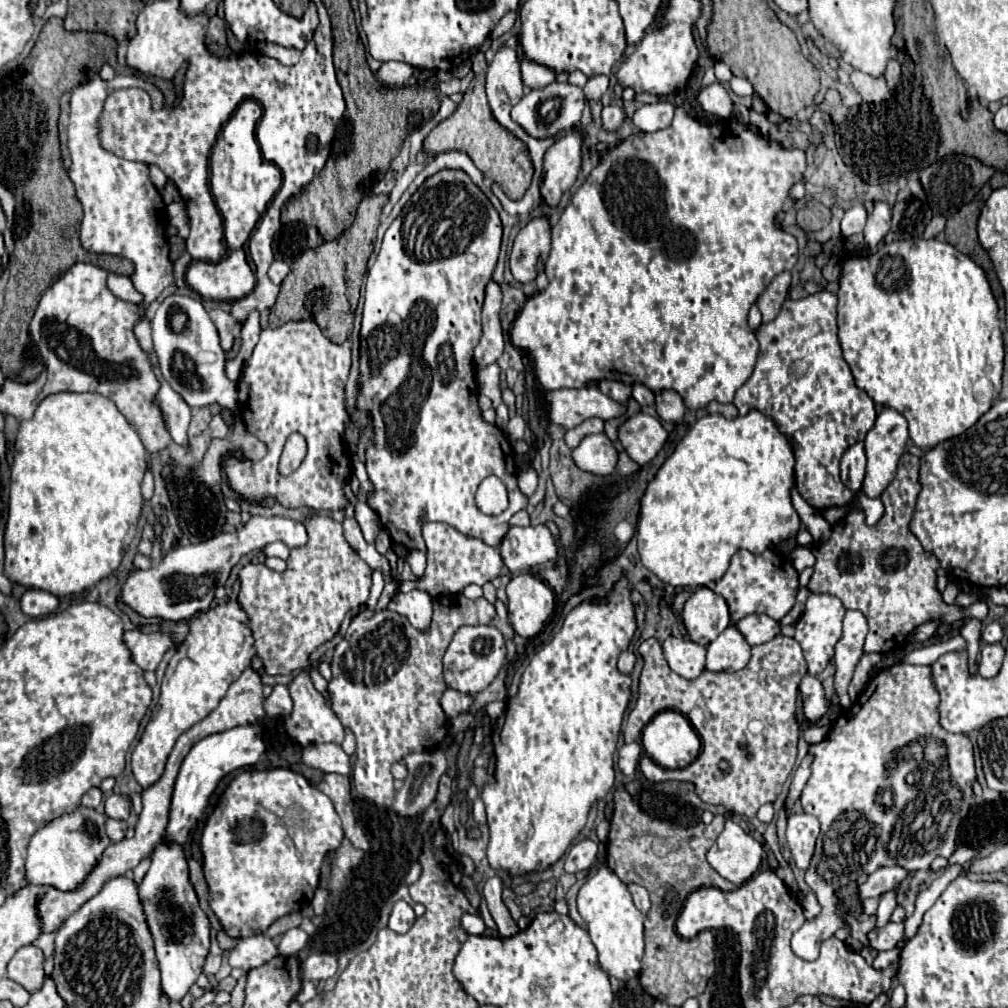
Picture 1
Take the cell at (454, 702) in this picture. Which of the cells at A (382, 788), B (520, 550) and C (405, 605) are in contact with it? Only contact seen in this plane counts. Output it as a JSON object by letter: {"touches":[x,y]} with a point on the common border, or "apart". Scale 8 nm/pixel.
{"A":{"touches":[441,707]},"B":"apart","C":"apart"}

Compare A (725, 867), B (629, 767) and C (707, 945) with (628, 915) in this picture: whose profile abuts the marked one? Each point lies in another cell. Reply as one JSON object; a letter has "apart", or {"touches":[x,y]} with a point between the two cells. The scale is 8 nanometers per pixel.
{"A":"apart","B":"apart","C":{"touches":[643,947]}}

